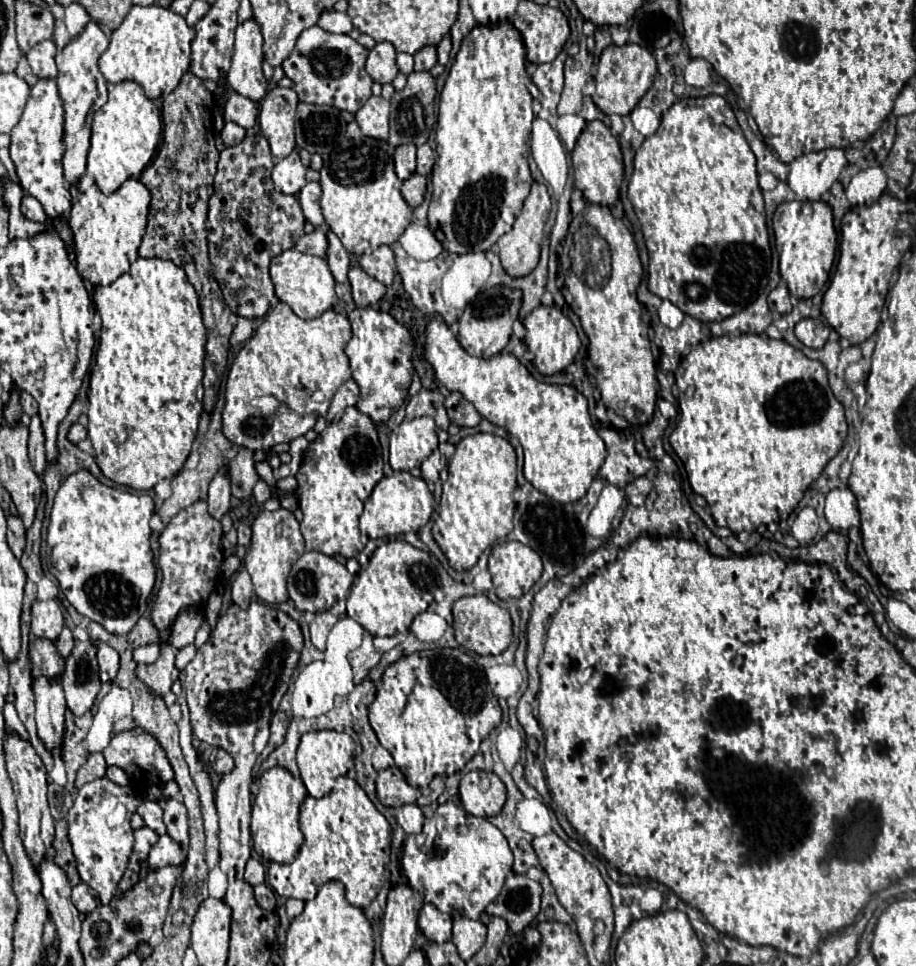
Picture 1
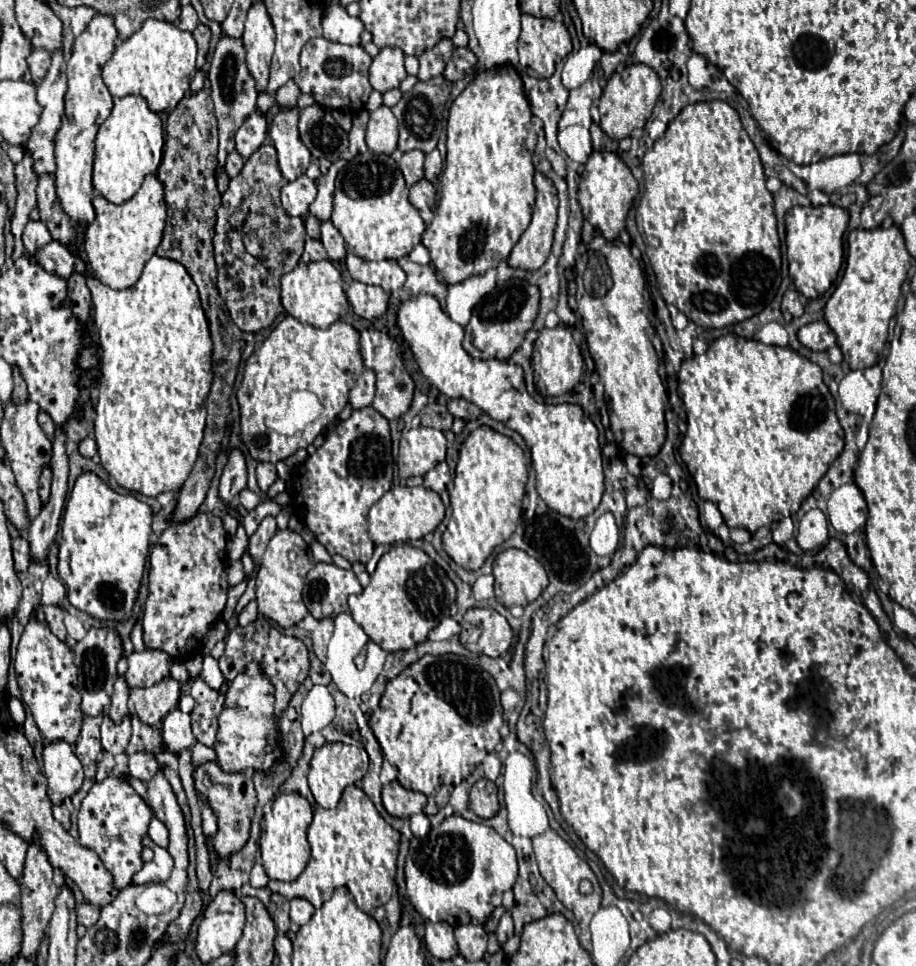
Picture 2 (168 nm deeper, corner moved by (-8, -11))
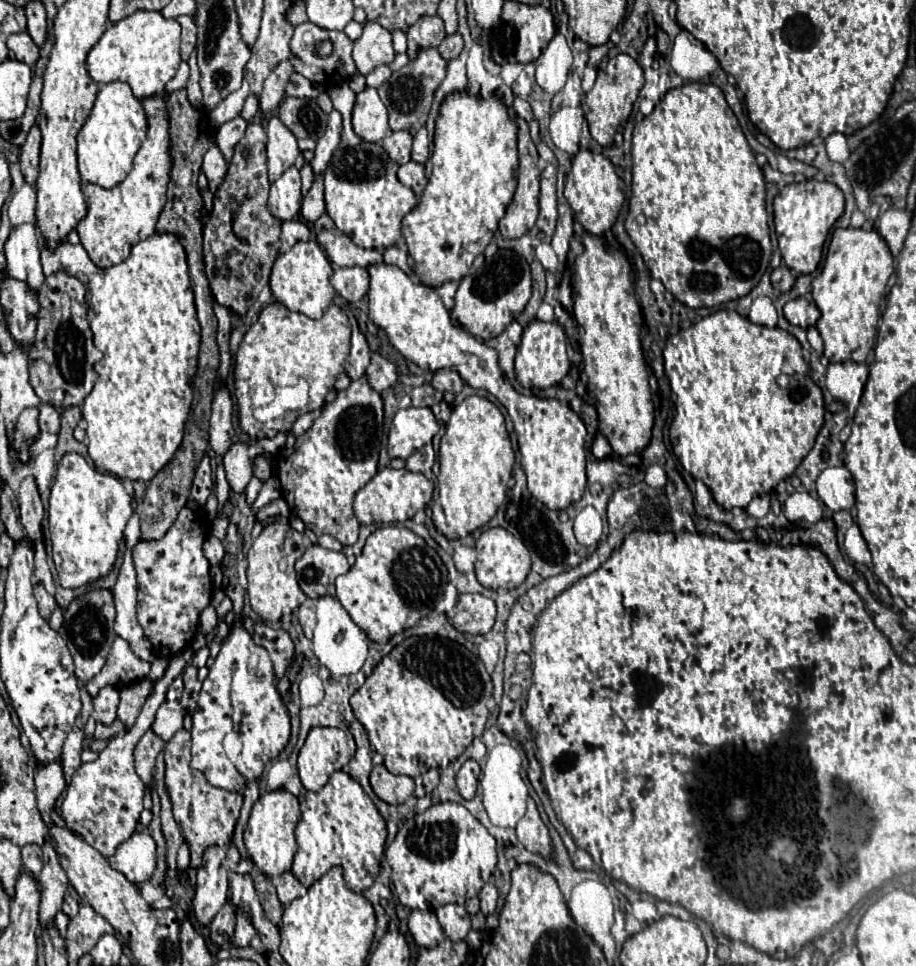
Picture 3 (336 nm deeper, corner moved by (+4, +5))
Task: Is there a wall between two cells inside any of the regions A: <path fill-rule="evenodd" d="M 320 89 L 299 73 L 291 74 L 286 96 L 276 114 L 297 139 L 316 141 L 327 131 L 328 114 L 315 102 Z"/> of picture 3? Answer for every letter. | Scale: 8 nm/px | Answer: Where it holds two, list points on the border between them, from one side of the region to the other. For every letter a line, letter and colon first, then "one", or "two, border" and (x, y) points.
A: two, border (286, 95), (300, 97), (313, 99)

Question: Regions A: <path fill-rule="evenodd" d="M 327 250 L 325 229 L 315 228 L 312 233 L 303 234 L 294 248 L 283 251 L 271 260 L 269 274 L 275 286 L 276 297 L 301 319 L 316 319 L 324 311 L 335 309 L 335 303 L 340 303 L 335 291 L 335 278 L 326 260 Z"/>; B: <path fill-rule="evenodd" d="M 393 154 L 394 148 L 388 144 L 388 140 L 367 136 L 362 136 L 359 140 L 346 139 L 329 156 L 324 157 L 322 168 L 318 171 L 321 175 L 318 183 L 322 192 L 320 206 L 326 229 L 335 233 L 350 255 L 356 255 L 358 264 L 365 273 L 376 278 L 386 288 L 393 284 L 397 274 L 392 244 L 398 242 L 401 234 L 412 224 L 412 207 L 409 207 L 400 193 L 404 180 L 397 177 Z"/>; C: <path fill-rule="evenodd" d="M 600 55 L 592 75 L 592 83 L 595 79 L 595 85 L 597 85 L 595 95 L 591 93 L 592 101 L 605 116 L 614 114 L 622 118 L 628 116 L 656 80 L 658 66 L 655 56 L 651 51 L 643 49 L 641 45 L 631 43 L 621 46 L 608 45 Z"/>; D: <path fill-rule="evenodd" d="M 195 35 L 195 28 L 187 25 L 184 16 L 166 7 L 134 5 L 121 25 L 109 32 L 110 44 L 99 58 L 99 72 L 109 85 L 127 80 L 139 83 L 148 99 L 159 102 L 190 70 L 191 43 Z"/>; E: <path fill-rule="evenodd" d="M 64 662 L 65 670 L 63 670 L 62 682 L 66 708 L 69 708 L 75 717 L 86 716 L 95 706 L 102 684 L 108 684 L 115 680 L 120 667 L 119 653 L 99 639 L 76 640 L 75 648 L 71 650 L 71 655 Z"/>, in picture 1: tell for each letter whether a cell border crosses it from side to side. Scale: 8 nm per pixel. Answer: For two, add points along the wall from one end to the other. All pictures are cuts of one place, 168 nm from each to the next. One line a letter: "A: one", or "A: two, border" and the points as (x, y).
A: two, border (294, 248), (310, 253), (325, 258)
B: two, border (391, 246), (380, 244), (372, 251), (357, 257)
C: one
D: one
E: two, border (92, 640), (91, 643), (95, 648), (99, 679), (102, 683)

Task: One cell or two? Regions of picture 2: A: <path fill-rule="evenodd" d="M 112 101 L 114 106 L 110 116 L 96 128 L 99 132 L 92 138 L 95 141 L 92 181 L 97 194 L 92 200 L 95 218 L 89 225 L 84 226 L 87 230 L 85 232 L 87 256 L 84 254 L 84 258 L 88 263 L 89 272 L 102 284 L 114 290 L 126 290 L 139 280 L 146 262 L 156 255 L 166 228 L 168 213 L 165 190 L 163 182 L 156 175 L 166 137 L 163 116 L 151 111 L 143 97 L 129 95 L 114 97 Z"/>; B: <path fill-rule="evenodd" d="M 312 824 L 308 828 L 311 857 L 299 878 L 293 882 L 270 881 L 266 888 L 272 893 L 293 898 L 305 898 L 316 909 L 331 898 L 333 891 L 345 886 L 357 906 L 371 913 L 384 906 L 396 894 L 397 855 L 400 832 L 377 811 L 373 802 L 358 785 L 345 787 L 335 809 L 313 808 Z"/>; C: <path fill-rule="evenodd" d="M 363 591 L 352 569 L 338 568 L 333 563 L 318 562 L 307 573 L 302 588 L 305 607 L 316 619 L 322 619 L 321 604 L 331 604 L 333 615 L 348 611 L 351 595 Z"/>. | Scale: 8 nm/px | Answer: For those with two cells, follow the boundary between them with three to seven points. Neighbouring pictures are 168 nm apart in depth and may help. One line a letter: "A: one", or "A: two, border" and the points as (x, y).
A: two, border (155, 174), (150, 173), (138, 190), (121, 203), (113, 203), (97, 194)
B: one
C: one

